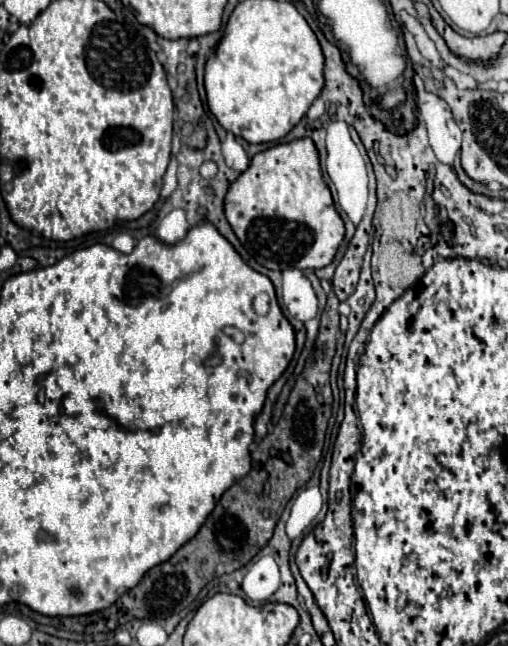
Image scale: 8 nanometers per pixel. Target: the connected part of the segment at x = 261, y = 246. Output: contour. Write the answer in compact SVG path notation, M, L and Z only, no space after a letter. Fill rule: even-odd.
M311 138L277 144L255 154L251 166L227 192L225 216L247 252L271 270L325 268L333 262L345 236L343 218L335 210Z

